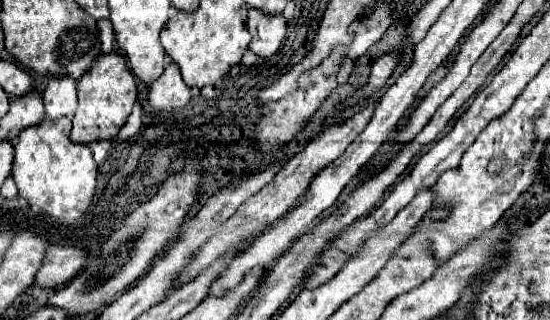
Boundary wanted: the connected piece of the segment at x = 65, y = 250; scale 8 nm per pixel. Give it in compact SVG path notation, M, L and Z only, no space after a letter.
M48 246L42 266L34 276L34 286L56 288L70 282L86 262L86 252L74 246Z

